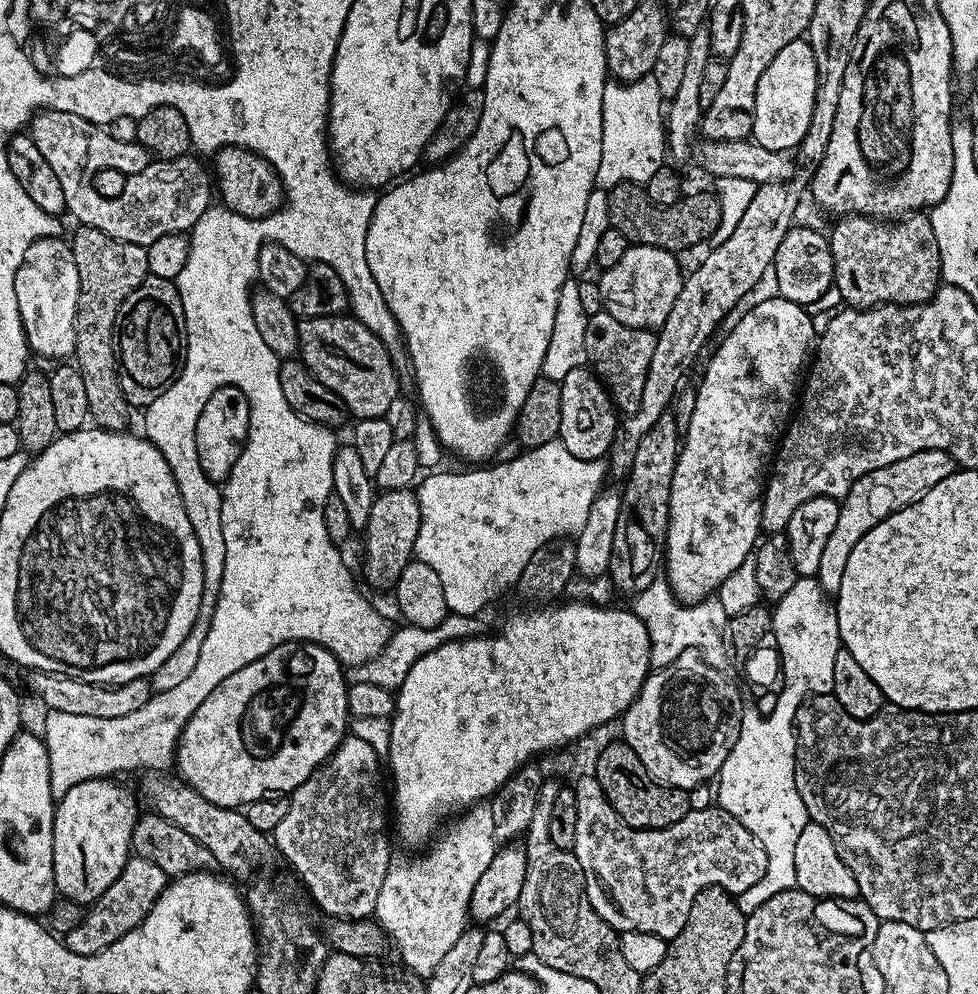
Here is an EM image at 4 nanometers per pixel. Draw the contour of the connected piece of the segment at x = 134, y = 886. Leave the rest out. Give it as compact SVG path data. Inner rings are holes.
M133 855L126 866L122 866L122 874L118 874L118 878L110 882L110 890L106 890L106 894L102 894L90 905L82 922L78 922L74 930L64 935L62 939L65 946L74 954L83 956L98 954L106 950L106 946L114 946L118 938L130 934L130 930L137 928L146 918L146 914L150 914L154 902L169 882L170 877L161 868L154 866L154 862L146 862L146 858Z

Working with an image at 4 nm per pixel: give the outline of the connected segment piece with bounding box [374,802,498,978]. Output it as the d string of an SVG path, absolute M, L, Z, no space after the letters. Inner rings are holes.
M487 803L473 804L452 822L425 856L393 862L386 870L382 890L378 890L374 919L384 929L385 937L396 943L403 967L421 978L432 973L464 933L474 886L478 886L478 878L490 866L498 847L494 814Z

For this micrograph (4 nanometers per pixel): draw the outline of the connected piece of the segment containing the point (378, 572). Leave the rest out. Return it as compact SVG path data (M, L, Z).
M412 488L380 492L370 506L368 525L362 529L364 536L364 576L376 588L391 589L398 582L402 570L414 558L420 507Z

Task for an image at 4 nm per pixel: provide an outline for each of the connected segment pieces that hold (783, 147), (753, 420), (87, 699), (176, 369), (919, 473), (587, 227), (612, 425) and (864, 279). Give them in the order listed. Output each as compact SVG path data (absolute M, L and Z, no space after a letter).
M807 39L790 42L790 46L782 49L774 62L766 66L766 74L758 81L751 139L766 146L766 150L792 152L799 149L810 127L810 114L814 114L815 89L814 50L810 50Z
M779 294L773 297L773 300L754 305L733 326L732 333L717 346L716 353L704 368L700 386L695 389L696 401L689 430L682 438L678 462L674 466L674 482L670 486L668 538L662 557L666 572L668 568L667 582L682 602L708 600L723 580L737 570L742 560L754 552L762 536L760 519L766 473L797 407L802 373L814 348L809 309Z
M57 672L27 673L28 684L32 692L45 704L45 709L62 714L86 714L90 718L126 718L134 710L142 710L154 694L154 689L147 679L131 680L125 684L91 684L82 678L70 678Z
M149 274L129 294L116 315L114 343L126 402L137 410L151 406L179 376L186 347L182 298L173 281Z
M922 450L918 454L910 454L910 458L898 458L890 466L882 466L878 470L870 470L843 497L840 513L838 514L838 523L830 534L829 540L822 553L822 566L818 573L820 584L825 593L834 594L842 586L842 574L846 574L846 561L850 559L850 553L854 551L854 546L878 522L882 522L892 512L902 510L907 504L913 504L926 490L934 490L938 482L950 478L958 470L956 460L946 450Z
M650 78L629 80L627 82L608 82L602 94L602 162L598 162L596 184L590 198L586 198L586 211L582 214L582 231L578 233L578 242L574 242L571 271L584 272L596 263L598 242L602 234L610 227L608 223L608 188L614 184L647 185L648 177L656 173L656 169L666 164L666 116L662 111L662 100L656 90L656 83Z
M588 366L570 370L570 374L559 381L559 385L562 390L562 422L558 437L560 443L566 446L566 450L570 450L570 454L574 454L574 458L598 460L607 457L618 431L618 409L607 388Z
M923 211L913 212L903 218L897 219L895 222L877 222L871 216L858 216L849 214L835 221L837 224L830 231L830 243L832 245L832 257L834 258L834 266L836 274L834 277L835 291L840 291L843 302L849 308L876 308L880 304L927 304L932 299L932 295L936 293L937 288L942 283L940 274L940 251L938 250L938 238L934 238L934 226L931 219Z

